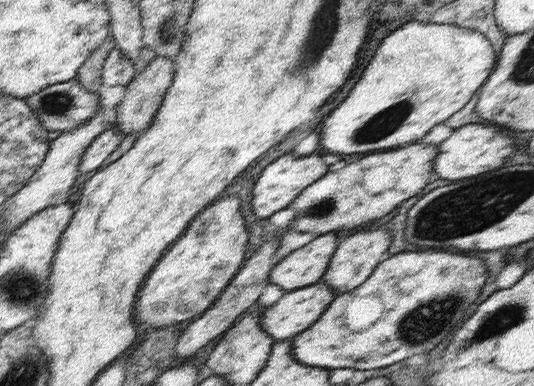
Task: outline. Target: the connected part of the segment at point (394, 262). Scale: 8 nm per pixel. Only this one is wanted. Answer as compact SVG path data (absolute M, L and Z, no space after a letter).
M433 250L395 254L393 258L381 262L365 284L337 296L329 304L325 314L317 320L317 324L295 338L293 354L299 362L309 366L369 370L405 360L405 356L431 352L457 324L463 322L467 308L479 298L485 280L485 262L469 254L449 254Z

